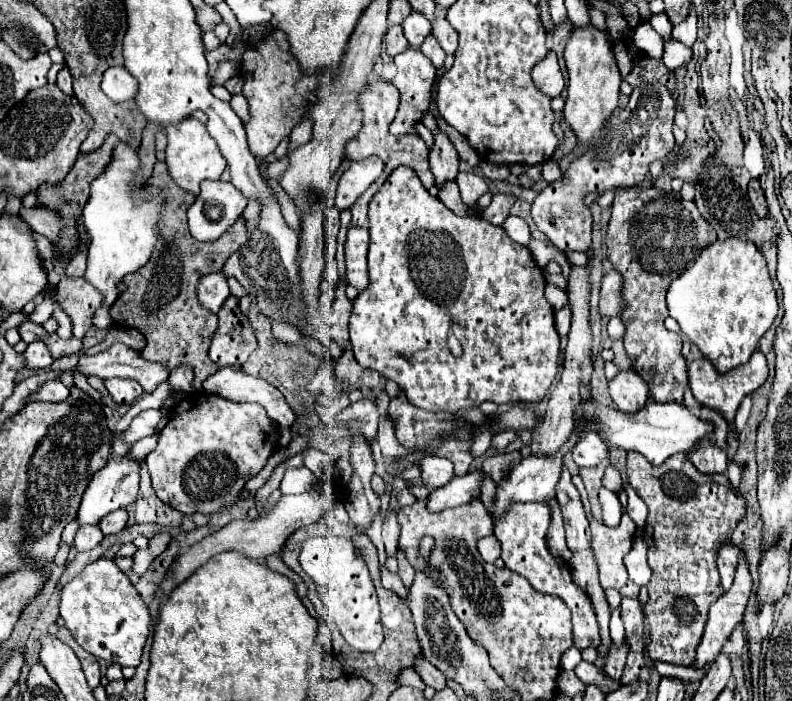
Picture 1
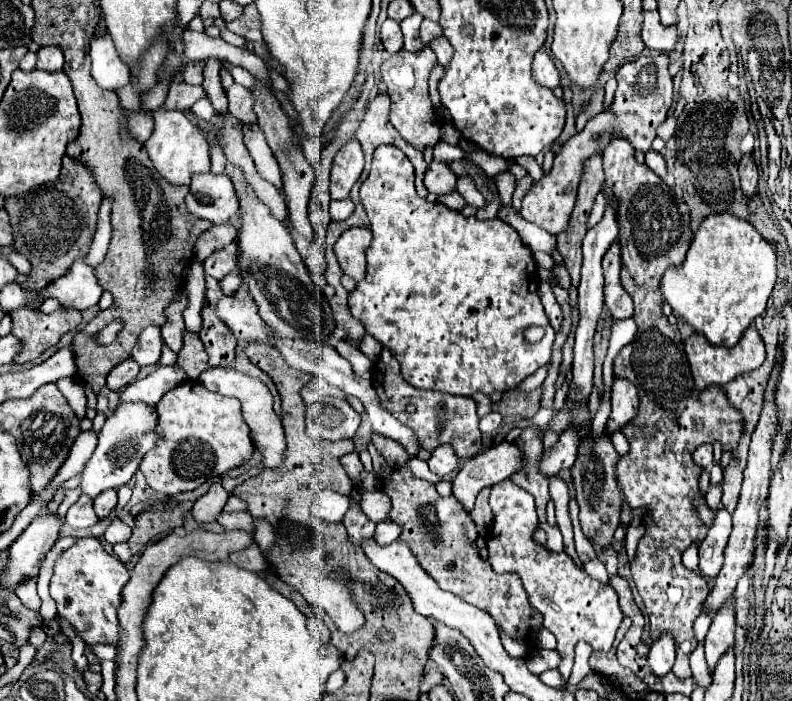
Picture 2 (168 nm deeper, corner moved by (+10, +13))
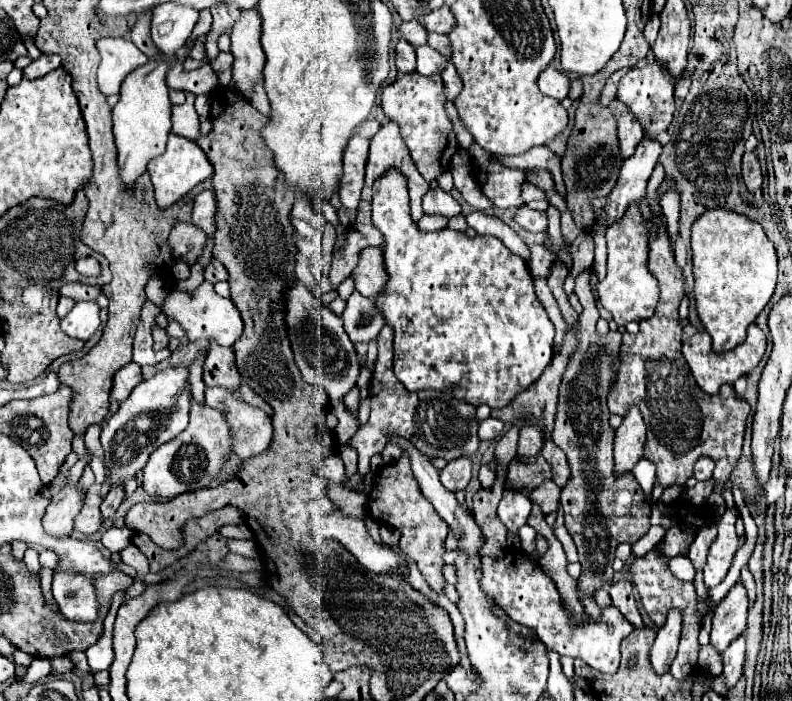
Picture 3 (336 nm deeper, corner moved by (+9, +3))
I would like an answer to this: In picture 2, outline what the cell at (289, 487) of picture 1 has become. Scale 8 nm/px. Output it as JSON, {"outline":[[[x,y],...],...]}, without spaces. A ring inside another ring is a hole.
{"outline":[[[208,367],[202,375],[200,375],[200,383],[220,395],[230,395],[240,399],[242,403],[242,413],[244,413],[244,421],[248,423],[248,427],[252,429],[252,435],[256,435],[256,447],[262,449],[264,455],[264,467],[268,469],[276,469],[284,463],[284,453],[286,453],[286,437],[284,437],[284,427],[282,421],[278,419],[278,415],[274,413],[274,397],[270,393],[270,389],[266,387],[266,383],[262,379],[250,377],[246,373],[240,373],[232,367]]]}

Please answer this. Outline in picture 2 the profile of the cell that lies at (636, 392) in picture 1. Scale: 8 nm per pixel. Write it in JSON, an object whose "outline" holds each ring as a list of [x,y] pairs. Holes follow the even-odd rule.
{"outline":[[[616,377],[612,383],[612,413],[608,419],[608,433],[614,429],[622,429],[632,417],[636,417],[638,409],[638,391],[628,379]]]}

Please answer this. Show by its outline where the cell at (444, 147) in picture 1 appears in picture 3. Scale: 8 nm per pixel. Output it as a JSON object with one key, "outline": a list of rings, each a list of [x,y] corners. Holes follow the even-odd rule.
{"outline":[[[439,187],[439,189],[431,189],[425,195],[423,211],[425,211],[425,215],[443,215],[443,217],[451,219],[451,217],[457,217],[461,213],[461,207],[449,193],[445,193]]]}

